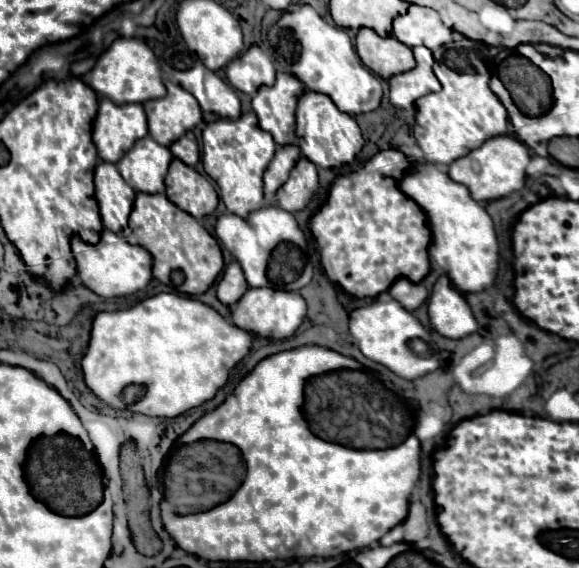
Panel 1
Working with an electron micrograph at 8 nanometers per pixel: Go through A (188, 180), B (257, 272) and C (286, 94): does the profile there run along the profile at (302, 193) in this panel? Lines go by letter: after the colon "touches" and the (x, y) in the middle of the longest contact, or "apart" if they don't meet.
A: apart
B: touches (284, 209)
C: apart

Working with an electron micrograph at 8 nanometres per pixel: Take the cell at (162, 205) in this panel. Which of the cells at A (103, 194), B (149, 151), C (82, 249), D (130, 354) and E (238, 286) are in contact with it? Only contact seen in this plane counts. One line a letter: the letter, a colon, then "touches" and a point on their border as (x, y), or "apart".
A: touches (130, 213)
B: touches (150, 193)
C: touches (144, 248)
D: touches (185, 293)
E: touches (221, 273)

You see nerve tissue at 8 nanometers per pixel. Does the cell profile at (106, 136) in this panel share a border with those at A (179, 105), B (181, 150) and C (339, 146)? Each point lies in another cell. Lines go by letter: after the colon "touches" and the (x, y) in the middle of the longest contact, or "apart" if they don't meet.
A: touches (146, 118)
B: apart
C: apart

